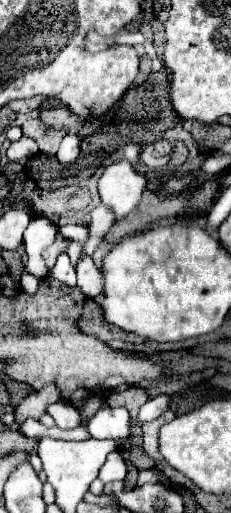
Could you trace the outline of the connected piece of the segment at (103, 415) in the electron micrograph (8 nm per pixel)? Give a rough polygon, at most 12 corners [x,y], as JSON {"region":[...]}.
{"region":[[103,406],[87,424],[93,438],[131,438],[125,408]]}

